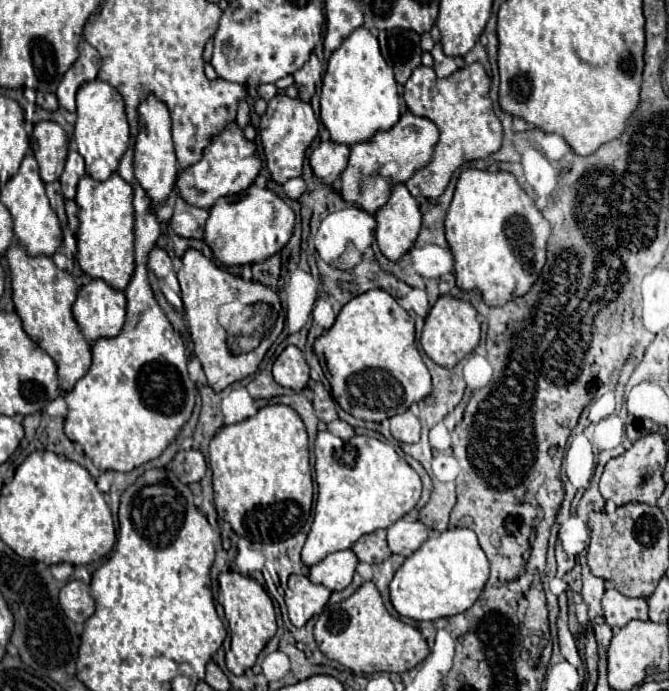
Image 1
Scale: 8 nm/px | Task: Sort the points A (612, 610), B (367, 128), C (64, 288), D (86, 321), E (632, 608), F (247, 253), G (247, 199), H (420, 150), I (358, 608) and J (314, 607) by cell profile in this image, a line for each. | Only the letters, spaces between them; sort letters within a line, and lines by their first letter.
A E
B
C
D
F G
H
I
J

